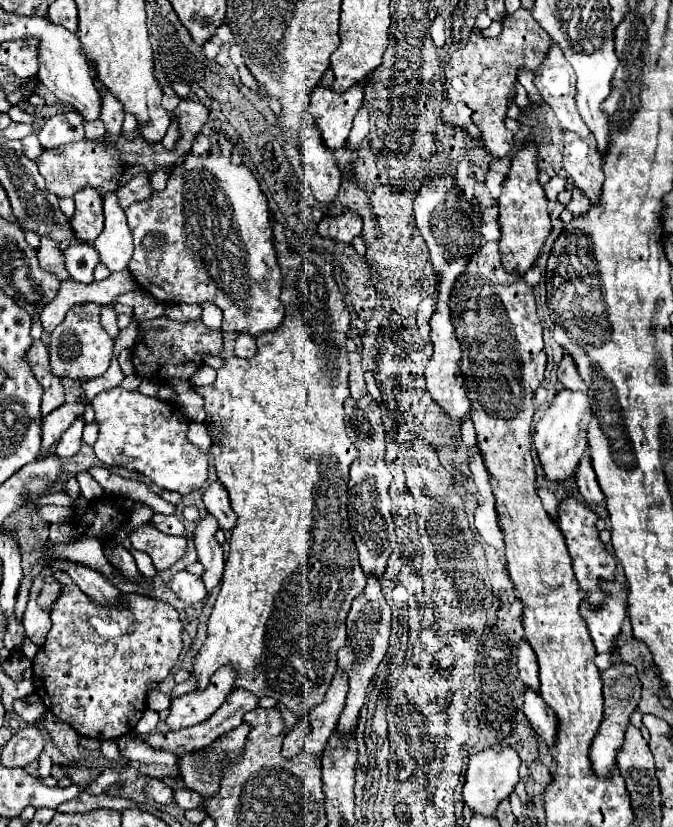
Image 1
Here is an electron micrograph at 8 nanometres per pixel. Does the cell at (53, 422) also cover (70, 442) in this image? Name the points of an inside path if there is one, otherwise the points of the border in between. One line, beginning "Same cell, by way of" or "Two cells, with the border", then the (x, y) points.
Two cells, with the border (55, 447), (61, 441), (62, 435), (64, 435), (64, 433), (70, 428), (70, 425), (72, 425), (72, 423), (79, 416), (83, 416)

